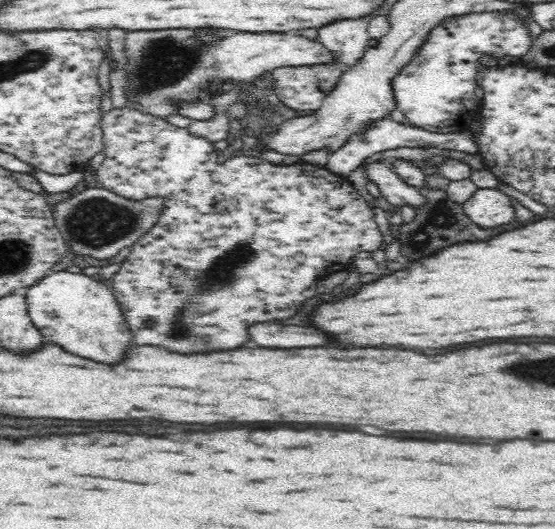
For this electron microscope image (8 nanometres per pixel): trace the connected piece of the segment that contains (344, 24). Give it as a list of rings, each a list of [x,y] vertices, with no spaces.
[[[342,18],[328,22],[320,28],[316,28],[318,40],[324,43],[328,50],[332,50],[340,62],[356,62],[362,56],[362,50],[368,46],[368,33],[366,33],[366,18]]]

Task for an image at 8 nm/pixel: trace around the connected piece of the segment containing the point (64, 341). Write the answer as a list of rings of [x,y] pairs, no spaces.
[[[67,268],[55,272],[49,269],[44,276],[28,284],[22,294],[28,322],[44,338],[68,348],[68,352],[92,356],[92,360],[112,360],[124,344],[130,344],[130,336],[124,332],[120,307],[110,288],[81,270]]]

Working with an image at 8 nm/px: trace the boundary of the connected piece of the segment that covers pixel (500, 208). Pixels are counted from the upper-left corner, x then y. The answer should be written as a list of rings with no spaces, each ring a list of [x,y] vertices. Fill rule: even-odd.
[[[477,187],[462,203],[465,214],[476,224],[496,226],[512,218],[509,197],[497,188]]]

